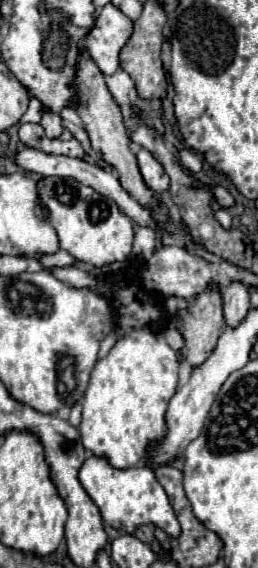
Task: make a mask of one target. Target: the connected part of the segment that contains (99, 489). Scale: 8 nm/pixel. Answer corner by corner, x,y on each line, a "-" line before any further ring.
91,455
85,459
85,463
79,469
79,481
83,489
89,493
89,497
95,501
95,505
99,507
101,517
107,523
111,523
115,529
133,533
137,525
145,523
145,525
161,527
173,537
179,535
179,521
175,519
173,507
149,467
141,465
129,469
115,469
107,463
105,457

